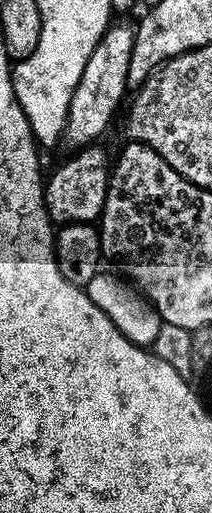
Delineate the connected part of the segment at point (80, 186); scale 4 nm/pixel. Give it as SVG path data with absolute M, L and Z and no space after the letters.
M97 143L89 144L87 148L79 148L55 170L47 175L44 180L46 193L46 212L50 215L55 225L63 224L94 224L101 217L104 210L104 202L110 185L110 173L112 171L111 157L106 157L106 152Z

